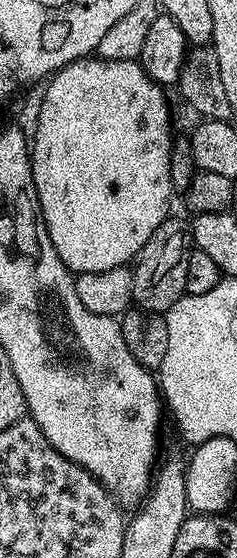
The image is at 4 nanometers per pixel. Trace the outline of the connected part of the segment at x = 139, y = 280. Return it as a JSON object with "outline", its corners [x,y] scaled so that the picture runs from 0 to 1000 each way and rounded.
{"outline":[[[722,387],[608,435],[561,473],[565,500],[557,504],[561,545],[624,561],[696,563],[785,525],[793,507],[793,464],[810,452],[802,405],[776,394]]]}

